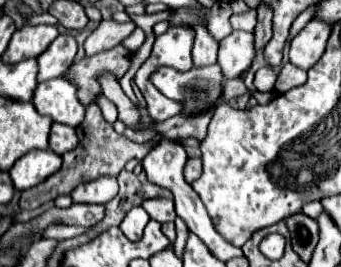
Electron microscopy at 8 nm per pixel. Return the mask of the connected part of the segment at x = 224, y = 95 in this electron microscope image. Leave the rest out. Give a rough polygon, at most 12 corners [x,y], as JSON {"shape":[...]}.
{"shape":[[243,77],[225,81],[221,103],[247,93]]}

